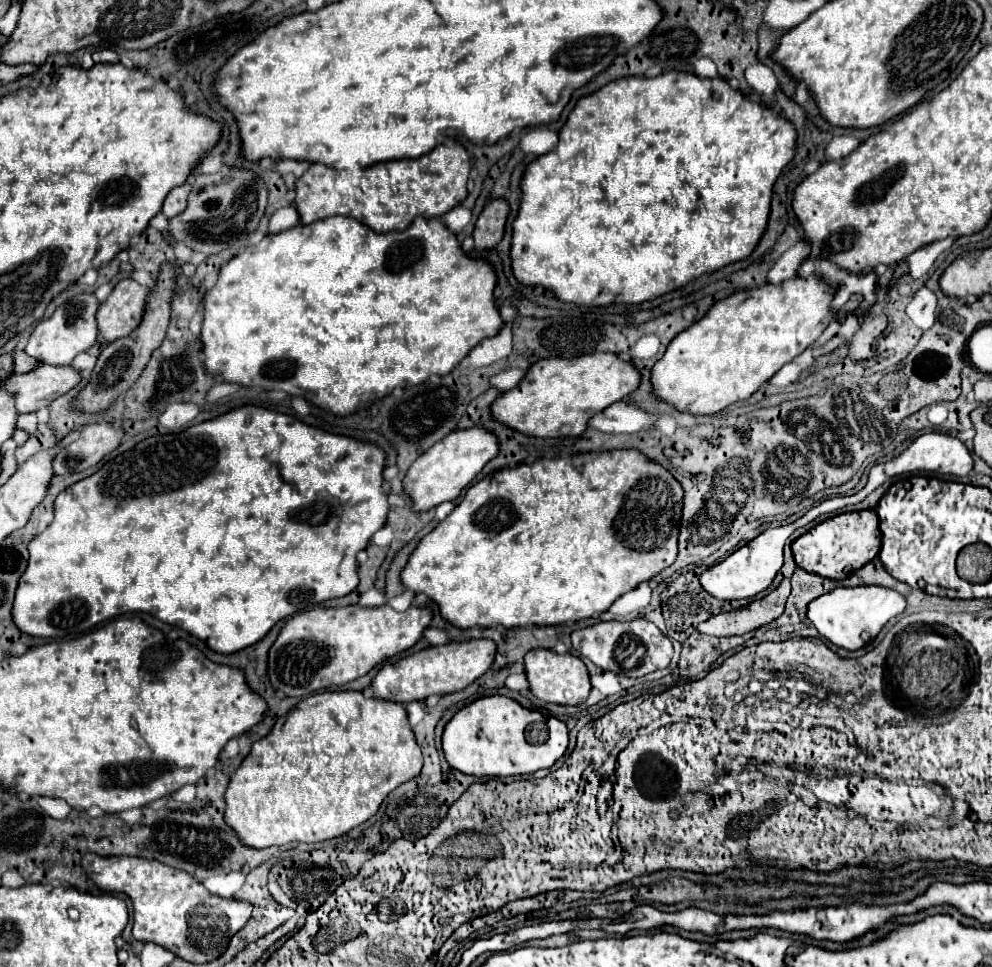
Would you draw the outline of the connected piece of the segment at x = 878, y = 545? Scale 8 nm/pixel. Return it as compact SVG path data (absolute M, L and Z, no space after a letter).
M874 509L842 513L832 519L826 519L806 531L792 543L792 553L796 565L814 575L822 575L828 579L846 579L862 565L870 563L882 549L882 533L878 527L878 515Z

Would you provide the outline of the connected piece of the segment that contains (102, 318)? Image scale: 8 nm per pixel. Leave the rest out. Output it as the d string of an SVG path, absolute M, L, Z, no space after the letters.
M124 279L114 287L96 313L100 335L108 343L128 337L140 325L148 291L148 287L138 285L134 279Z

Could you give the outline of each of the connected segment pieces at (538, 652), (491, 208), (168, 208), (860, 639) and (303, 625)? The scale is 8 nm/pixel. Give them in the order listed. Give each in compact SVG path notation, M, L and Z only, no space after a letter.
M532 649L524 657L524 661L526 661L526 677L530 683L530 691L540 701L558 703L558 705L580 705L588 699L592 685L590 685L588 669L580 657L576 657L572 653L558 655L550 649Z
M494 199L486 205L474 229L476 249L492 249L500 243L508 215L510 215L510 205L506 199Z
M180 185L180 187L174 187L168 197L164 199L164 205L162 205L162 213L166 217L176 217L176 213L184 211L186 209L186 201L188 201L188 195L190 195L190 185Z
M878 585L836 587L834 591L814 599L808 605L808 619L814 623L818 633L826 637L830 643L848 651L856 651L864 647L868 641L872 641L880 633L880 629L904 609L906 609L906 599L894 589L886 589Z
M388 603L380 607L364 607L364 605L346 605L346 607L314 607L310 611L294 615L284 629L280 631L276 643L270 649L268 659L268 675L274 689L284 691L290 697L308 697L316 691L338 687L344 683L350 683L354 679L364 677L368 671L372 671L382 661L414 647L420 639L424 629L432 621L432 609L430 607L408 607L404 613L394 611Z

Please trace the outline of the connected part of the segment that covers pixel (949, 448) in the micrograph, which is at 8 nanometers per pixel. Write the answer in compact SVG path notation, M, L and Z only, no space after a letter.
M924 433L920 435L904 453L900 453L898 457L894 457L892 461L886 461L886 463L880 463L880 465L874 465L870 469L870 479L868 479L868 485L860 491L860 499L862 501L866 495L870 495L872 491L876 491L886 479L890 477L896 477L896 475L902 475L902 473L912 473L912 471L936 471L936 473L942 473L942 475L956 475L956 477L966 477L970 471L974 469L974 459L968 451L968 447L954 435L946 435L946 433Z

